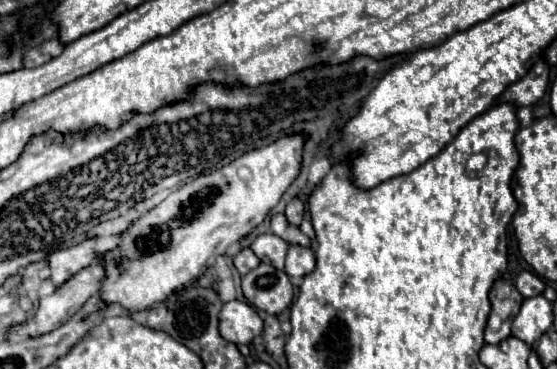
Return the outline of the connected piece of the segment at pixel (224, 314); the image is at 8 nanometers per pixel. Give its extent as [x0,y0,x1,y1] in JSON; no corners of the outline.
[218,300,262,344]

